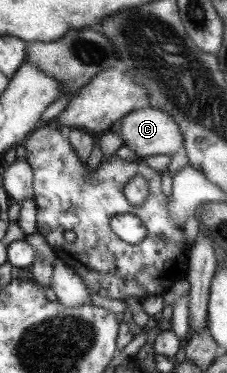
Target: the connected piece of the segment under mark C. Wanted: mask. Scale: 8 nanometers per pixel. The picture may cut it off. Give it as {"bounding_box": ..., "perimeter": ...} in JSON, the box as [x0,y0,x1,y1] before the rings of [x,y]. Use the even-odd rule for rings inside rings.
{"bounding_box":[114,106,182,160],"perimeter":[[[139,106],[123,116],[114,126],[122,145],[137,154],[139,160],[153,155],[171,156],[182,149],[182,135],[172,117],[152,106]]]}

